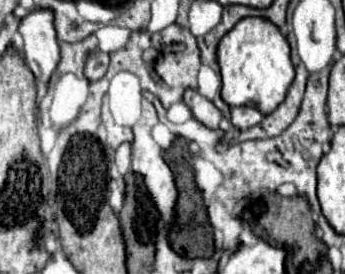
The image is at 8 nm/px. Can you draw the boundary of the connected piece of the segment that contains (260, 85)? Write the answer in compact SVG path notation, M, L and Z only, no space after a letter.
M262 17L240 19L240 23L220 39L216 61L222 75L220 95L230 107L254 107L260 113L270 115L284 101L288 87L294 81L290 45L278 27Z

